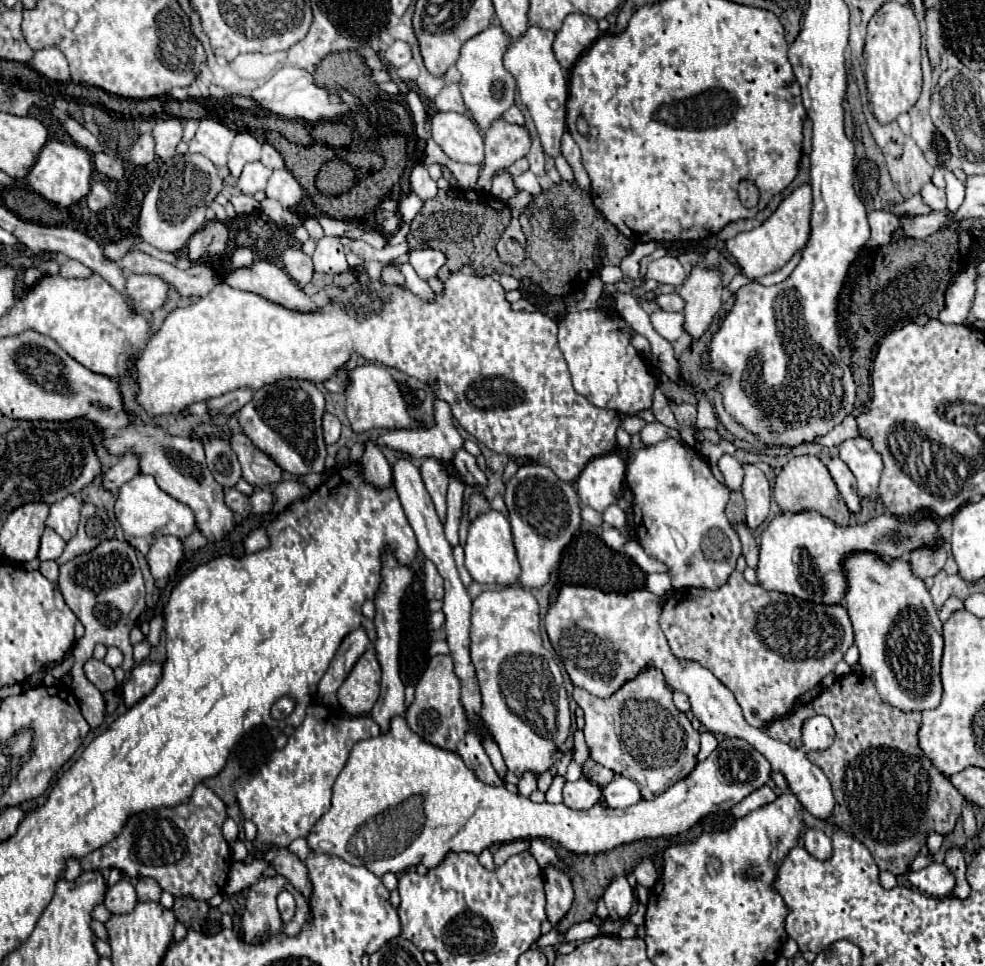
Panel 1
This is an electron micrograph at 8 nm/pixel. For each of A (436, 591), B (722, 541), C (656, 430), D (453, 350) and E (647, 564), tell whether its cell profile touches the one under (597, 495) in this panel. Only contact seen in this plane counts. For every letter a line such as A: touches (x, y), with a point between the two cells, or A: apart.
A: apart
B: touches (625, 474)
C: apart
D: touches (591, 459)
E: apart

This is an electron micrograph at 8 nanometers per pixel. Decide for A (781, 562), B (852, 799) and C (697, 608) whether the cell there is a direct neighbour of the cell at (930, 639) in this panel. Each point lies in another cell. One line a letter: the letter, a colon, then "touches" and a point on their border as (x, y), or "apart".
A: touches (863, 550)
B: touches (884, 700)
C: touches (850, 621)

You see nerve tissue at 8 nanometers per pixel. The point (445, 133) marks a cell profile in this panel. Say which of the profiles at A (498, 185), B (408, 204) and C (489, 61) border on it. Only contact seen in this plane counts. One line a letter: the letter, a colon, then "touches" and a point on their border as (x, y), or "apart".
A: apart
B: apart
C: touches (475, 123)

